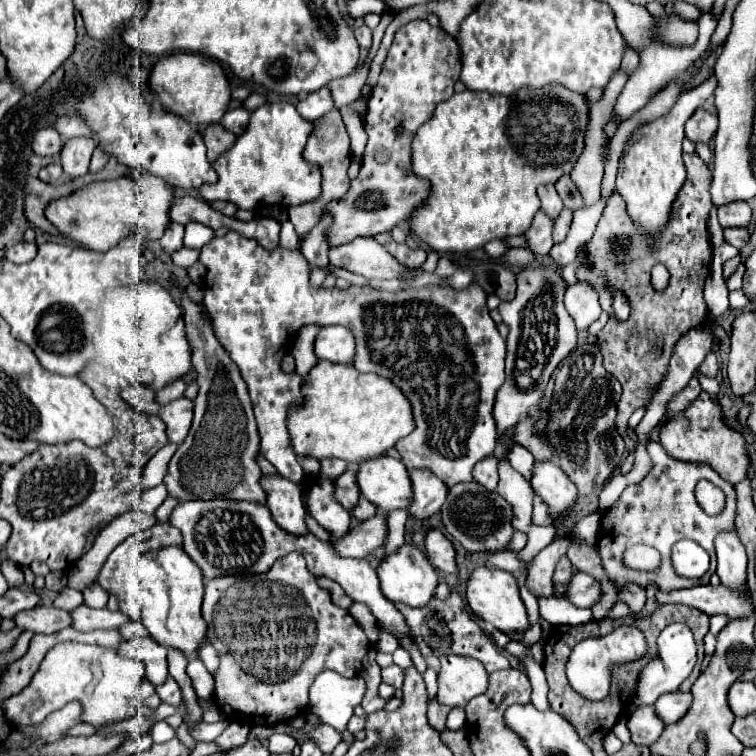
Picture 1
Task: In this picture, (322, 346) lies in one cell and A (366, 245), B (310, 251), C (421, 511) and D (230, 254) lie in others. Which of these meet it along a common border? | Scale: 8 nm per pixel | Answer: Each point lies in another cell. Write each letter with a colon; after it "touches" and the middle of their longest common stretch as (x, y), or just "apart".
A: apart
B: apart
C: apart
D: touches (352, 335)

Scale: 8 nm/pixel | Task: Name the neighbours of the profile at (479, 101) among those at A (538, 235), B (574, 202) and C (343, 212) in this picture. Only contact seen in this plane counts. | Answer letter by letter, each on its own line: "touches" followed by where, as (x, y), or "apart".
A: touches (531, 221)
B: touches (561, 177)
C: touches (412, 164)

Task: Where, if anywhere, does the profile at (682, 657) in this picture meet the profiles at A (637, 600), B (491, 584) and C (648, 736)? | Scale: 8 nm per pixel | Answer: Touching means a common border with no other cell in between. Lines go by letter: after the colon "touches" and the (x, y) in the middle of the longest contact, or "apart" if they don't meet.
A: apart
B: apart
C: touches (644, 704)

